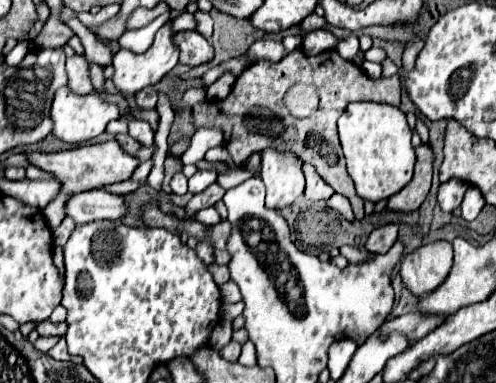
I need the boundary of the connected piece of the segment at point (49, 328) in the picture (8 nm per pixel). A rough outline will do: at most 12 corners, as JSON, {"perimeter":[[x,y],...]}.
{"perimeter":[[65,322],[37,324],[39,336],[63,336]]}

